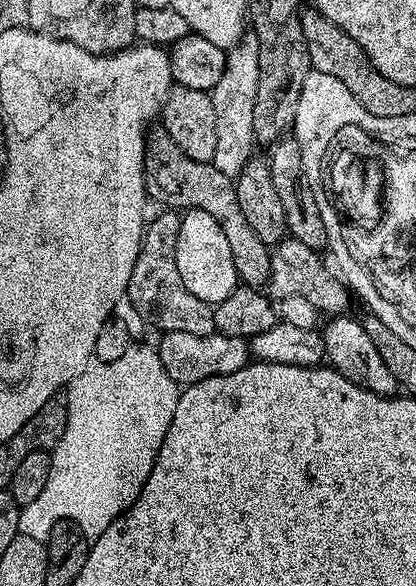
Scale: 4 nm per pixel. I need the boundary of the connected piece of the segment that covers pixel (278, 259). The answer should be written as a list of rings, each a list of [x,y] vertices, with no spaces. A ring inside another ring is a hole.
[[[288,237],[282,243],[274,244],[271,252],[271,275],[267,278],[266,290],[276,300],[285,297],[305,297],[305,301],[311,302],[319,312],[327,314],[328,311],[328,316],[331,317],[344,314],[351,299],[353,300],[352,292],[334,270],[331,272],[323,264],[323,257],[320,252],[309,249],[309,245],[294,237]]]

